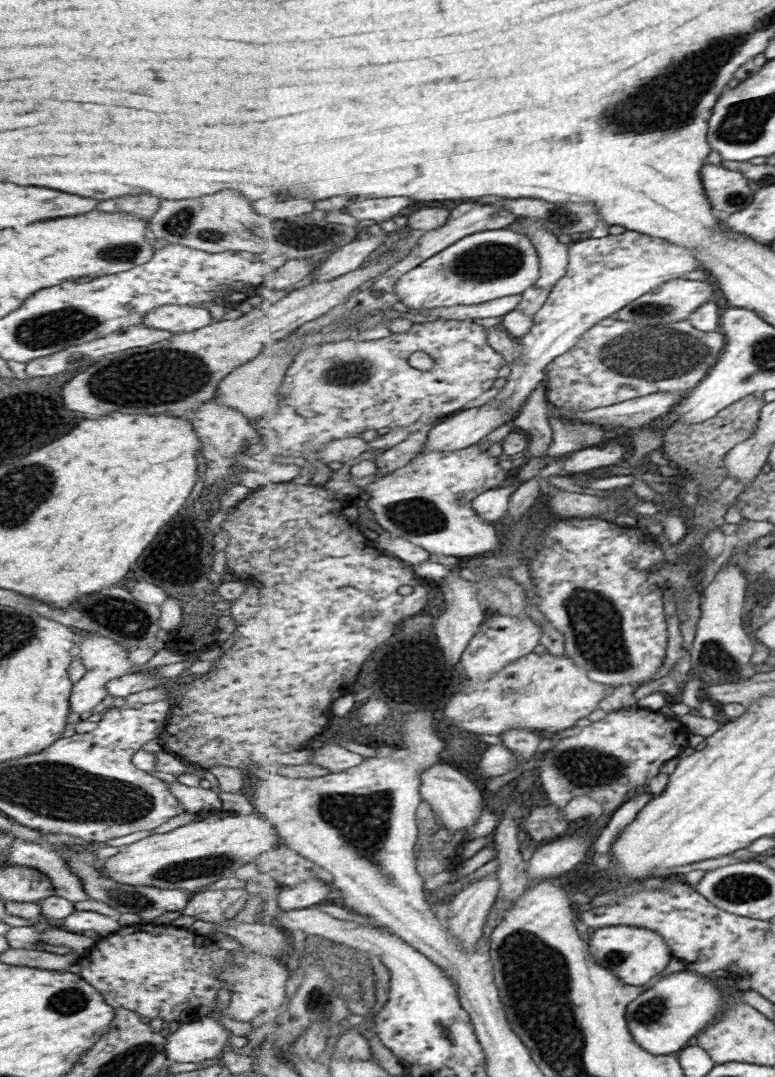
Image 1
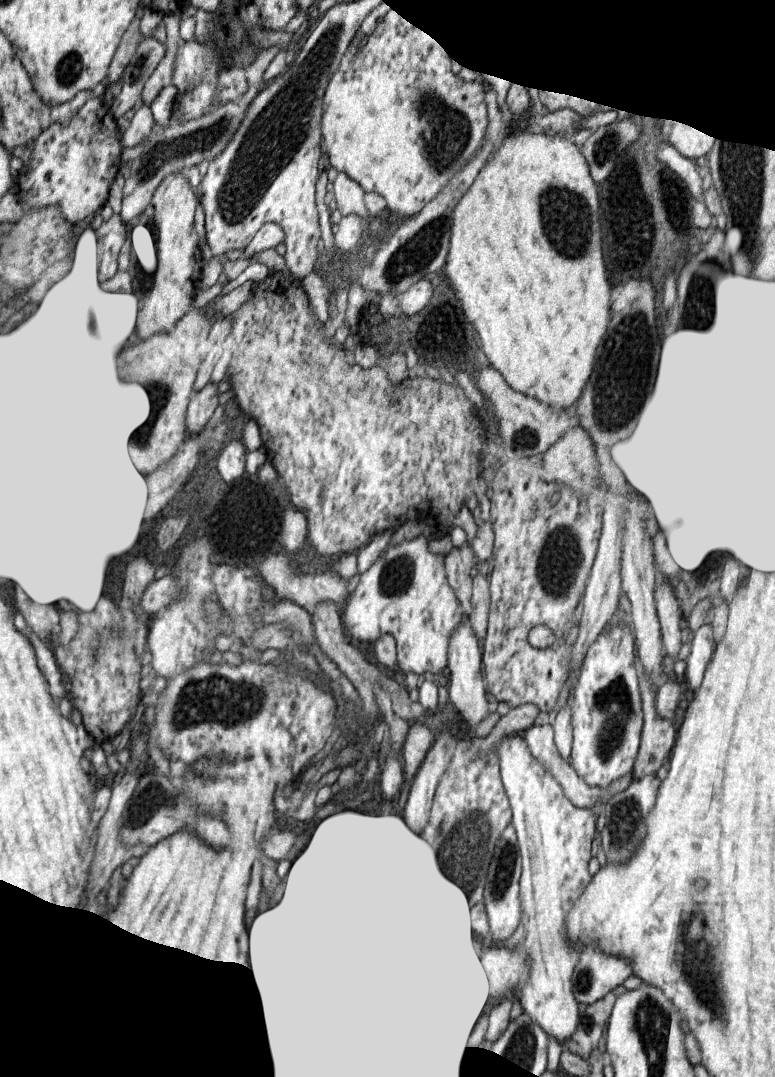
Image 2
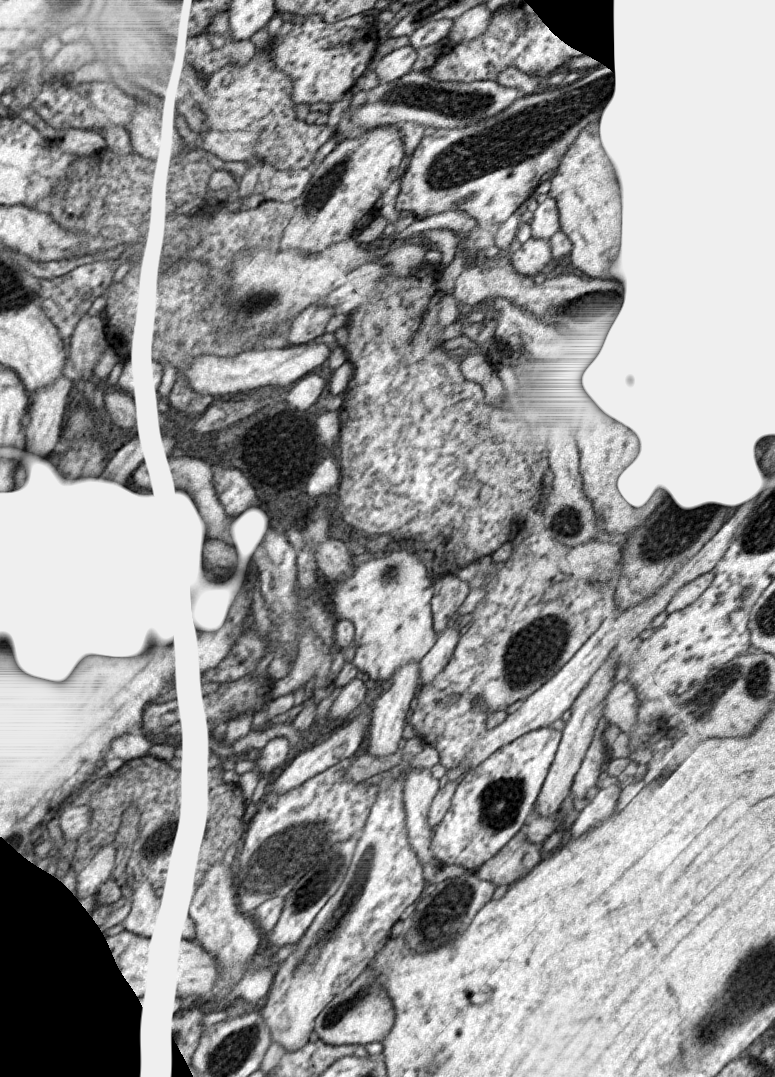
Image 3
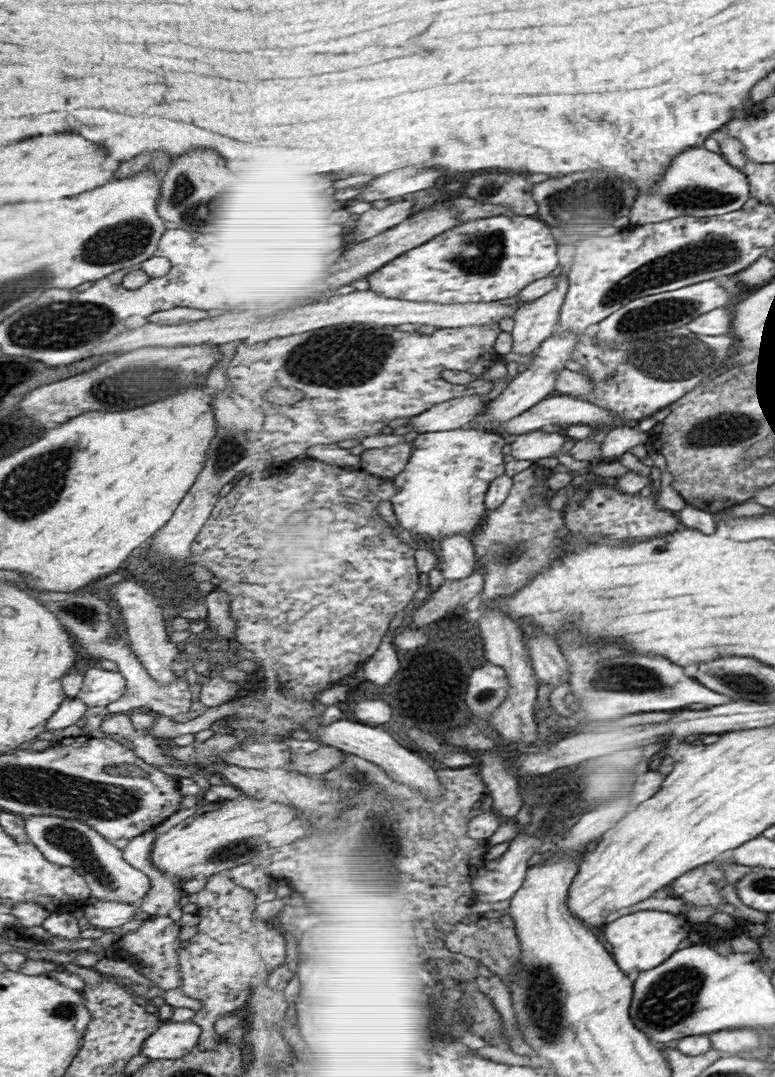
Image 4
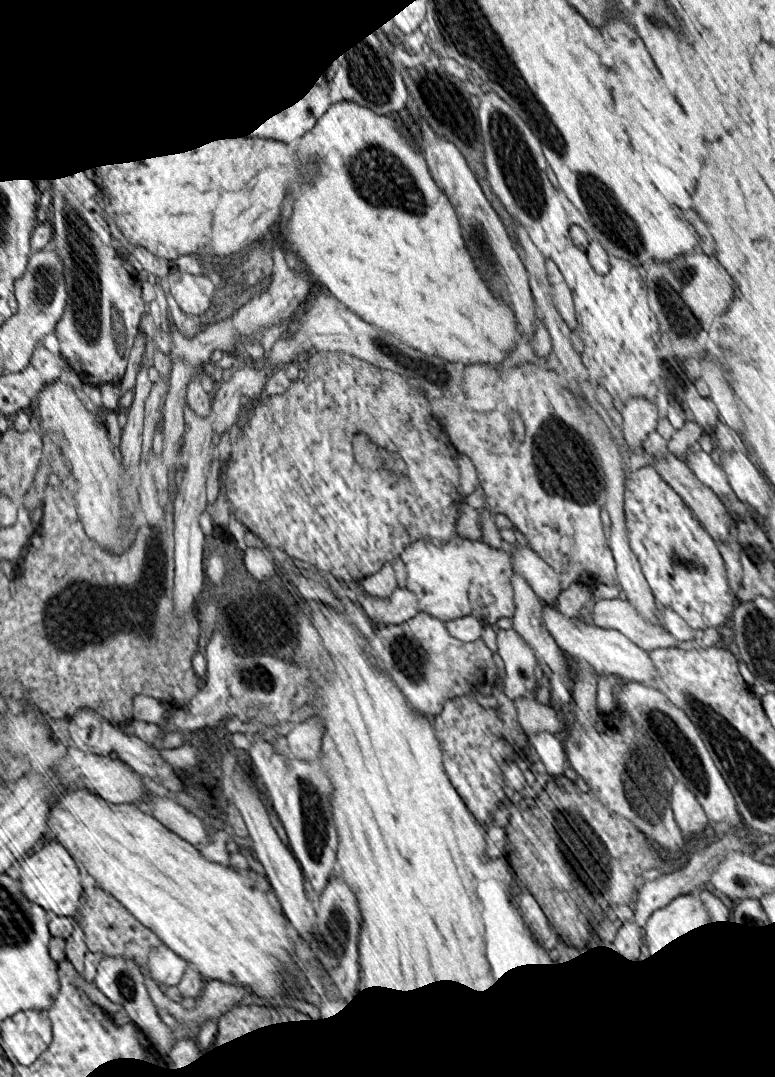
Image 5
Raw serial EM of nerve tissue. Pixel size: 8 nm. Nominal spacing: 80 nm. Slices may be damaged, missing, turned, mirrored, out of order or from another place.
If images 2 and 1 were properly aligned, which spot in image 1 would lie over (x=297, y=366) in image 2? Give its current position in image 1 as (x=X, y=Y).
(x=259, y=685)

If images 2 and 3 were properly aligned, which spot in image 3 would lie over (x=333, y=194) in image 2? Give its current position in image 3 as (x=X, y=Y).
(x=531, y=217)

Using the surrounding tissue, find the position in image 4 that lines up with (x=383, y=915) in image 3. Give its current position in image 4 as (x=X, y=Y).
(x=625, y=245)

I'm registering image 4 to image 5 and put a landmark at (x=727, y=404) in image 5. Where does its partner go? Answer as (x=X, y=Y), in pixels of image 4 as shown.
(x=320, y=179)

